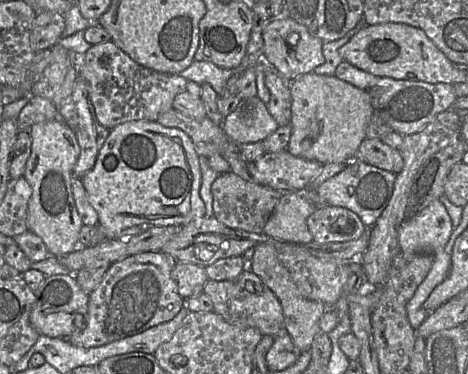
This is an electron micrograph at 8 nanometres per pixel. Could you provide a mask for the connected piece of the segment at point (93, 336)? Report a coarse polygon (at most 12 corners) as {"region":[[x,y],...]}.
{"region":[[162,251],[111,263],[68,341],[103,346],[185,304]]}

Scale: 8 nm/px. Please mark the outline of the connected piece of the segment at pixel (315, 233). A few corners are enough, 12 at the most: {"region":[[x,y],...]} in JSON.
{"region":[[316,207],[306,223],[315,244],[353,241],[366,230],[355,212]]}

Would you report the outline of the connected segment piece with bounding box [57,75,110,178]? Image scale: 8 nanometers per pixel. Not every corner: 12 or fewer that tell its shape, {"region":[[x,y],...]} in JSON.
{"region":[[79,75],[57,111],[80,152],[73,172],[94,166],[110,129],[97,121]]}

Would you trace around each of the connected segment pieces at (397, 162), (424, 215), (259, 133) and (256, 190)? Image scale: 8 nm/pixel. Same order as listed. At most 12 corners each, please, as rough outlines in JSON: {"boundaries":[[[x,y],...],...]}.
{"boundaries":[[[365,138],[357,160],[397,174],[404,161],[381,139]],[[436,199],[403,220],[404,252],[433,255],[452,230],[445,205]],[[258,97],[222,123],[236,144],[264,141],[278,127]],[[229,171],[214,180],[213,216],[260,234],[283,192]]]}

